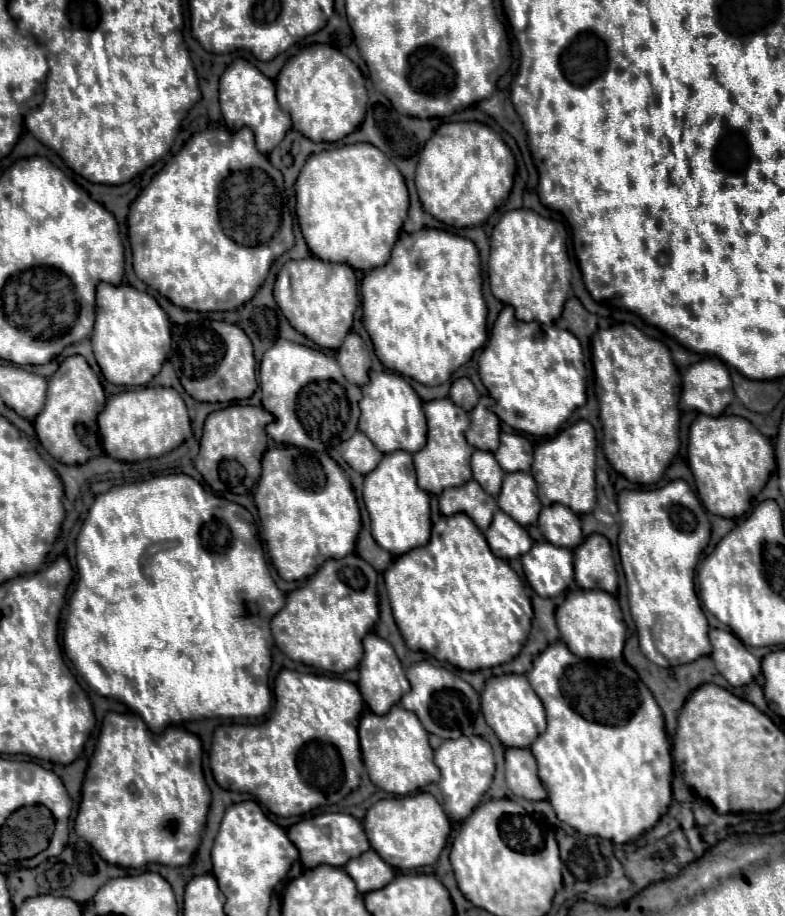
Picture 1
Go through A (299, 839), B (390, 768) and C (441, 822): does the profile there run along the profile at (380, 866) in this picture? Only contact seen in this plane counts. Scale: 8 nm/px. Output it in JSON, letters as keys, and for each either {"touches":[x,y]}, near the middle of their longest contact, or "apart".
{"A":{"touches":[356,856]},"B":"apart","C":{"touches":[384,860]}}

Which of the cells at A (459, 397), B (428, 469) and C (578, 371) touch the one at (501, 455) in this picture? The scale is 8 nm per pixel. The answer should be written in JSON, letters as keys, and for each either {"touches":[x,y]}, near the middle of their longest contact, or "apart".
{"A":"apart","B":"apart","C":{"touches":[523,434]}}

